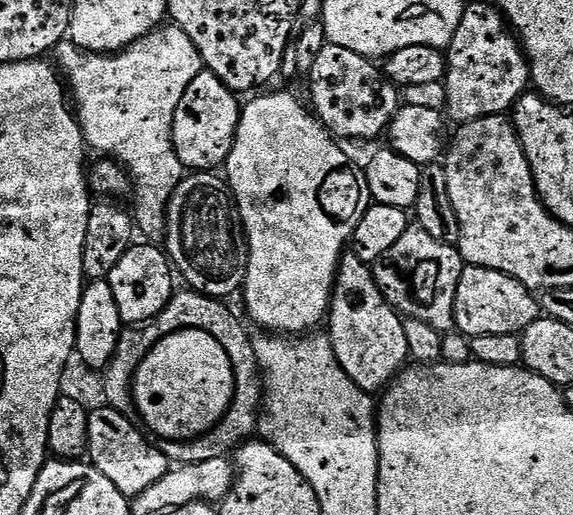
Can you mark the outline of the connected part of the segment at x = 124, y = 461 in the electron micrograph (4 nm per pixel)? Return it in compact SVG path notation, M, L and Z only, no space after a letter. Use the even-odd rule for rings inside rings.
M108 405L100 406L94 406L89 412L88 462L92 463L95 469L99 469L99 473L103 473L103 477L107 477L107 481L111 481L115 489L119 489L119 493L127 497L143 493L145 489L155 485L159 477L171 470L171 462L169 463L168 457L156 447L156 442L153 444L145 440L146 432L136 422L133 424L129 415L119 413Z

